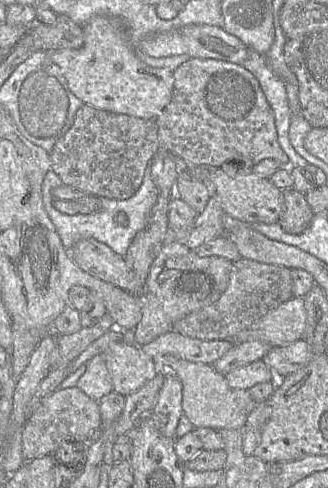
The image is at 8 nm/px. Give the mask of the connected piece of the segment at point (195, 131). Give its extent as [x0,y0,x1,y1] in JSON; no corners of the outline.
[154,58,290,168]

